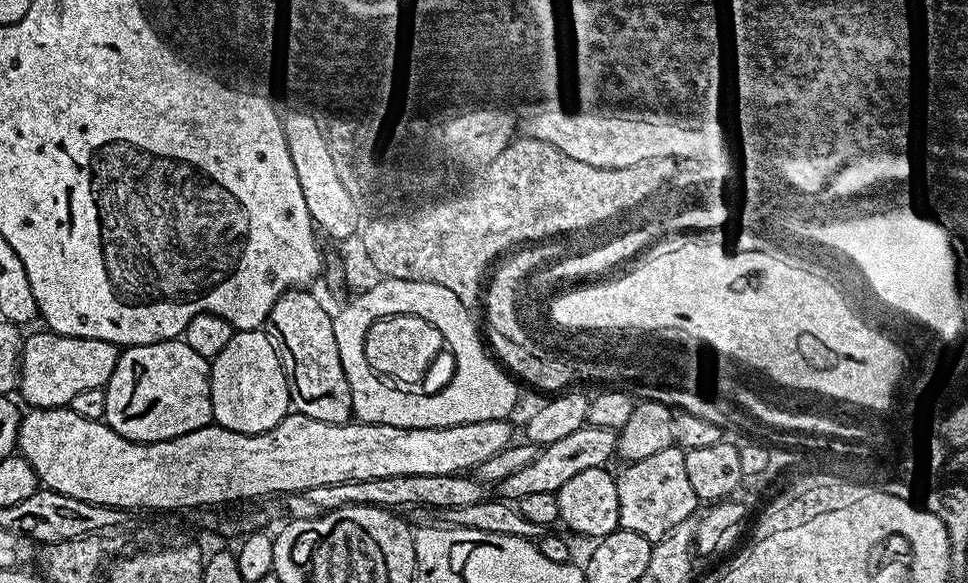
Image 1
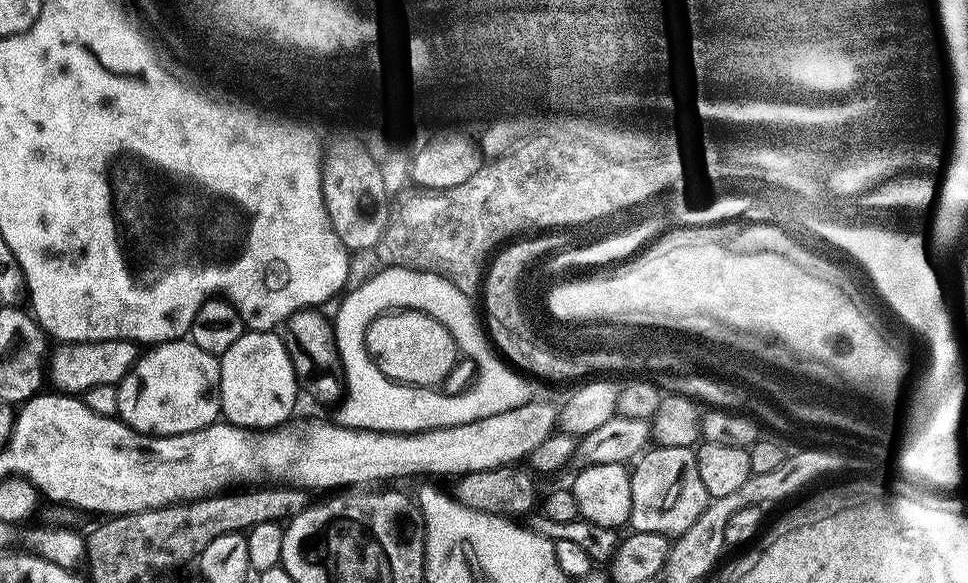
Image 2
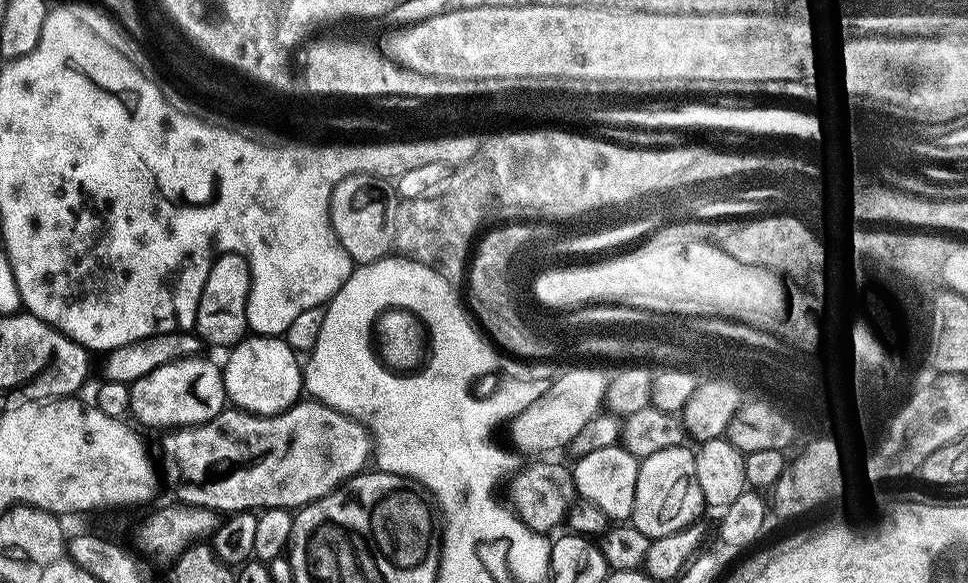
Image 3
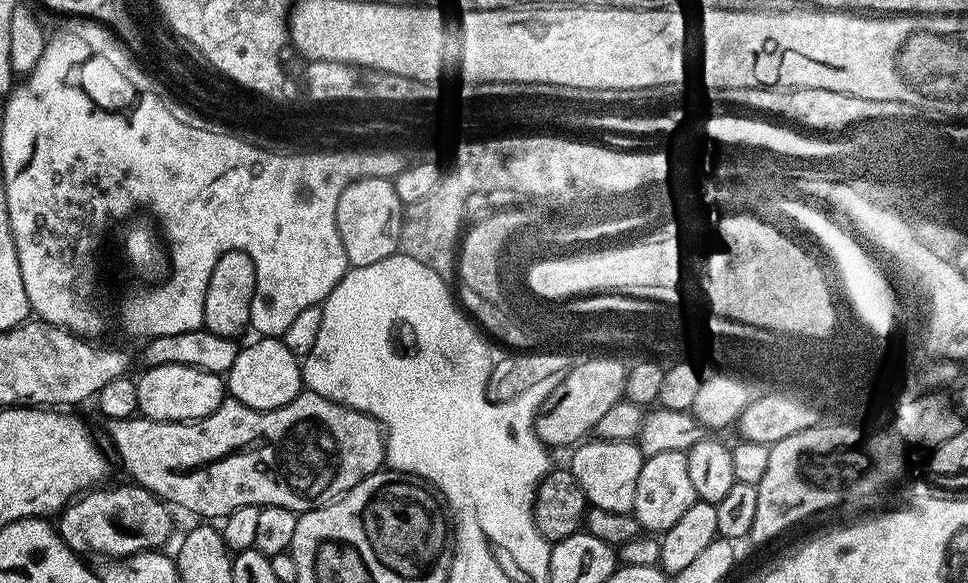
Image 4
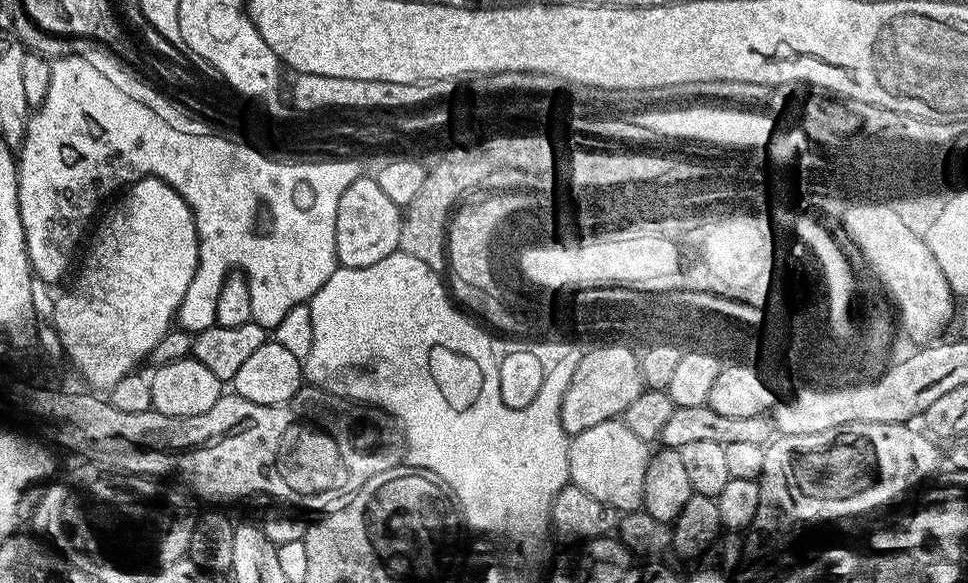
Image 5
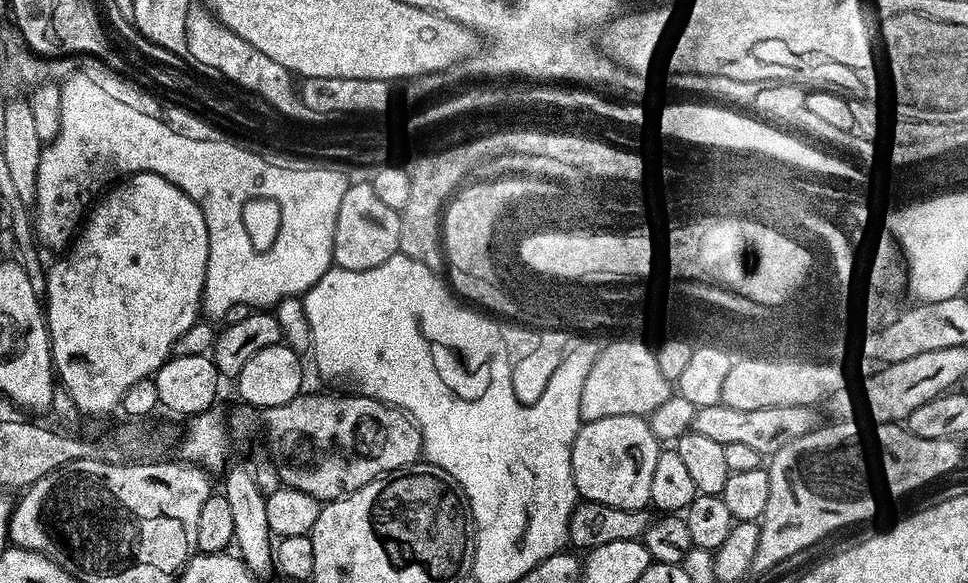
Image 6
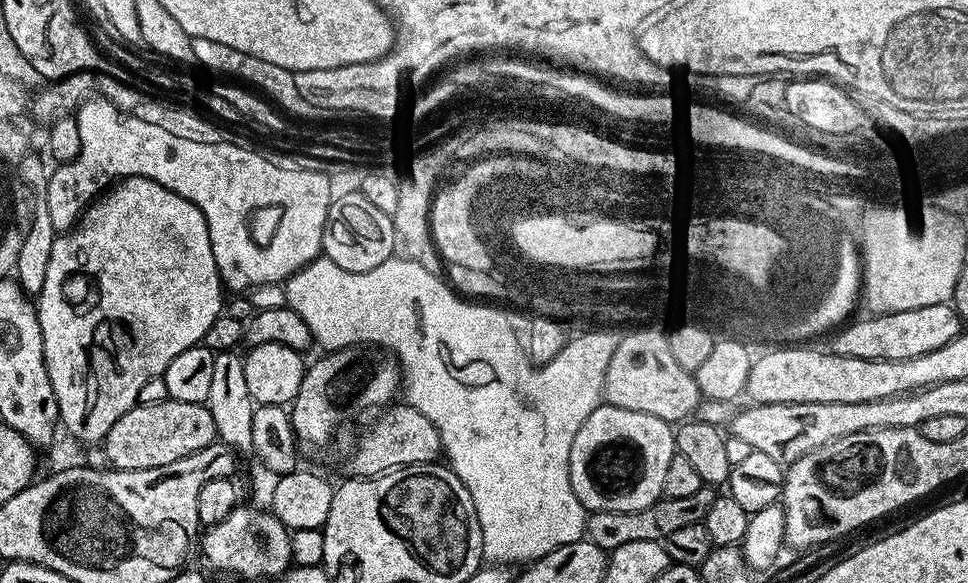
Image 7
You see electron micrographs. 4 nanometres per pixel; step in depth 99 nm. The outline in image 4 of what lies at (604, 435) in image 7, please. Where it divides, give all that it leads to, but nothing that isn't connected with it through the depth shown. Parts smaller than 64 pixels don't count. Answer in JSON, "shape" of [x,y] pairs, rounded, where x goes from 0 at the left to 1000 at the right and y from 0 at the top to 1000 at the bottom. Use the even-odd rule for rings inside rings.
{"shape":[[[612,751],[600,760],[591,782],[589,808],[603,844],[603,856],[613,871],[627,878],[652,880],[655,834],[666,792],[666,780],[656,760],[647,755],[621,755]],[[608,760],[608,762],[607,762]],[[600,767],[600,768],[599,768]],[[599,768],[599,770],[598,770]]]}

